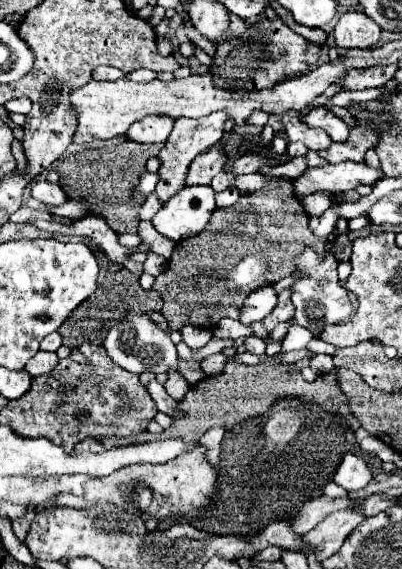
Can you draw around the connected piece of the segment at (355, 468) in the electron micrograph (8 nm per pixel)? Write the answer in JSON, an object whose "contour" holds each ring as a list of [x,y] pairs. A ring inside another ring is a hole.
{"contour":[[[346,453],[342,457],[342,463],[338,465],[338,469],[334,473],[334,483],[344,487],[346,491],[364,489],[370,479],[372,479],[372,473],[370,473],[366,461],[352,453]]]}

